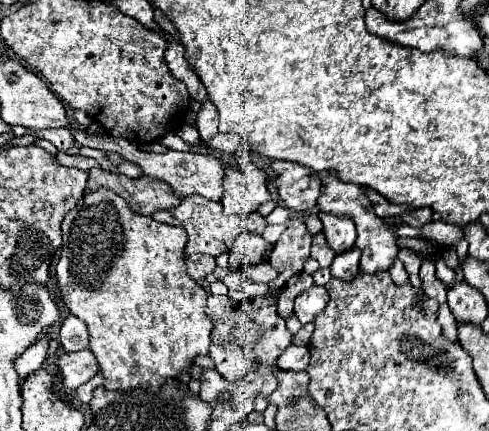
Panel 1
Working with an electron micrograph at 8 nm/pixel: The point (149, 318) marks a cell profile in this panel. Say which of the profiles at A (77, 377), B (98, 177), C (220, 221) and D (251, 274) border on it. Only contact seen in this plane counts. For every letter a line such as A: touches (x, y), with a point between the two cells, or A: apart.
A: touches (95, 358)
B: touches (121, 198)
C: touches (173, 225)
D: apart

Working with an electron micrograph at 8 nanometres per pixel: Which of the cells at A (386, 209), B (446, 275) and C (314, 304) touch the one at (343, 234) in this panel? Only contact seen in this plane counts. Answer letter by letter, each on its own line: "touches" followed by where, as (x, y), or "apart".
A: apart
B: apart
C: apart

